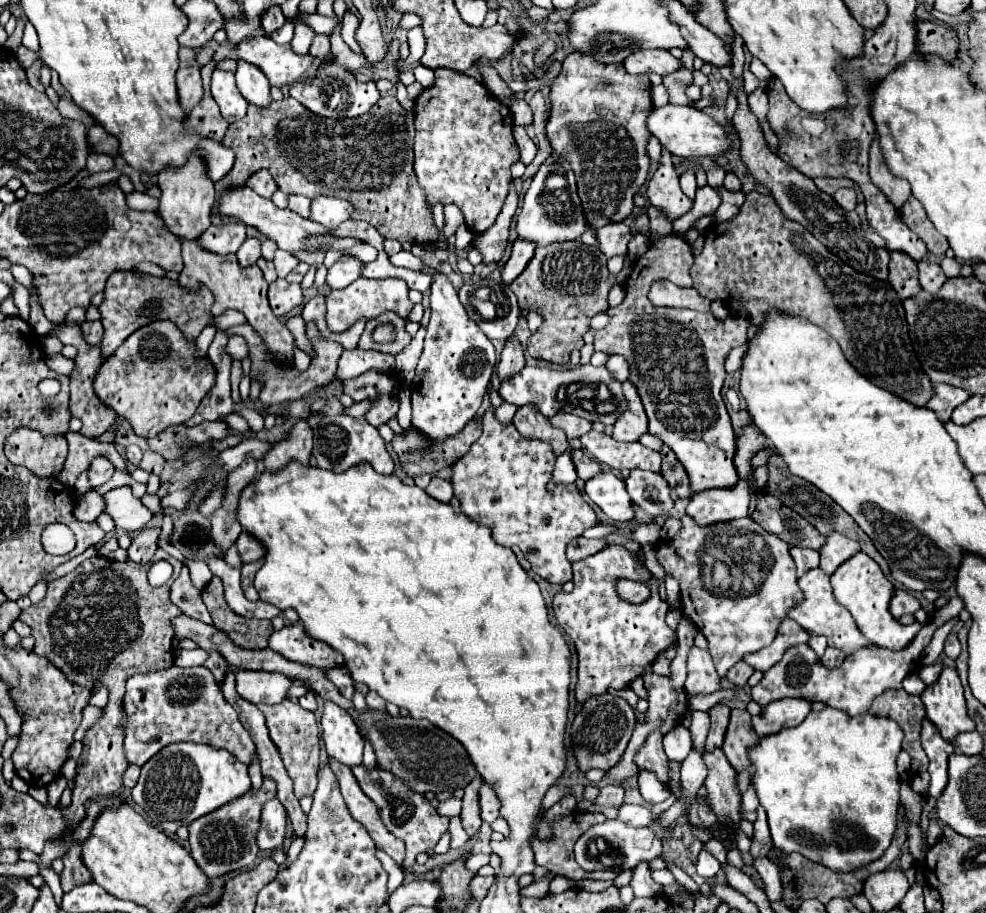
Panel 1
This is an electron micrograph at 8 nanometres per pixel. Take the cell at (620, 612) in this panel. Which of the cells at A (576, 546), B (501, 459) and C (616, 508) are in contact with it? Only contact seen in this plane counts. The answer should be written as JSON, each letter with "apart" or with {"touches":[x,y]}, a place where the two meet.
{"A":{"touches":[589,555]},"B":{"touches":[571,571]},"C":"apart"}

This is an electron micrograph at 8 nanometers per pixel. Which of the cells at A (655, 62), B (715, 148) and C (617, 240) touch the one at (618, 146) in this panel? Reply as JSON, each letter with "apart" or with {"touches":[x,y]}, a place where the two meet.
{"A":{"touches":[631,73]},"B":{"touches":[646,124]},"C":{"touches":[608,224]}}

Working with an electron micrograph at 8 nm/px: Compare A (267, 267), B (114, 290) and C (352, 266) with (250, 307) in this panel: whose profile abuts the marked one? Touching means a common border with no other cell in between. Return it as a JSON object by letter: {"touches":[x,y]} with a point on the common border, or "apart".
{"A":{"touches":[261,272]},"B":{"touches":[184,286]},"C":"apart"}

